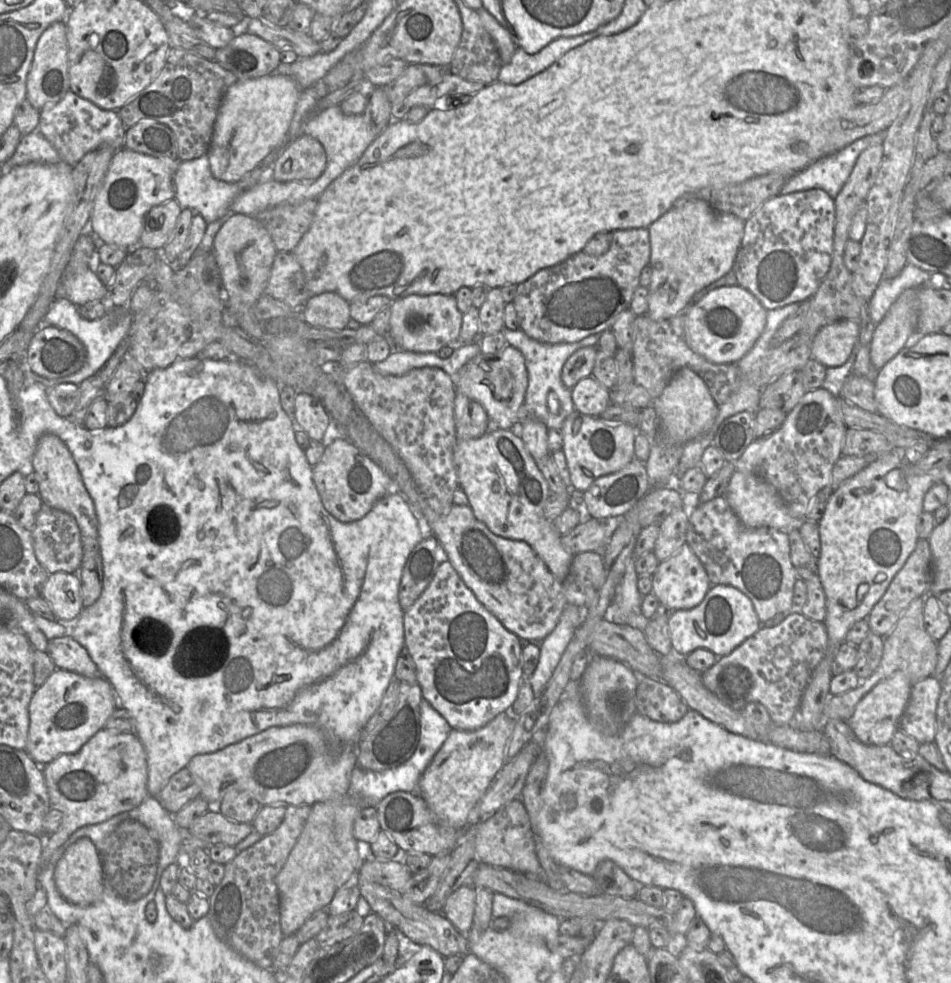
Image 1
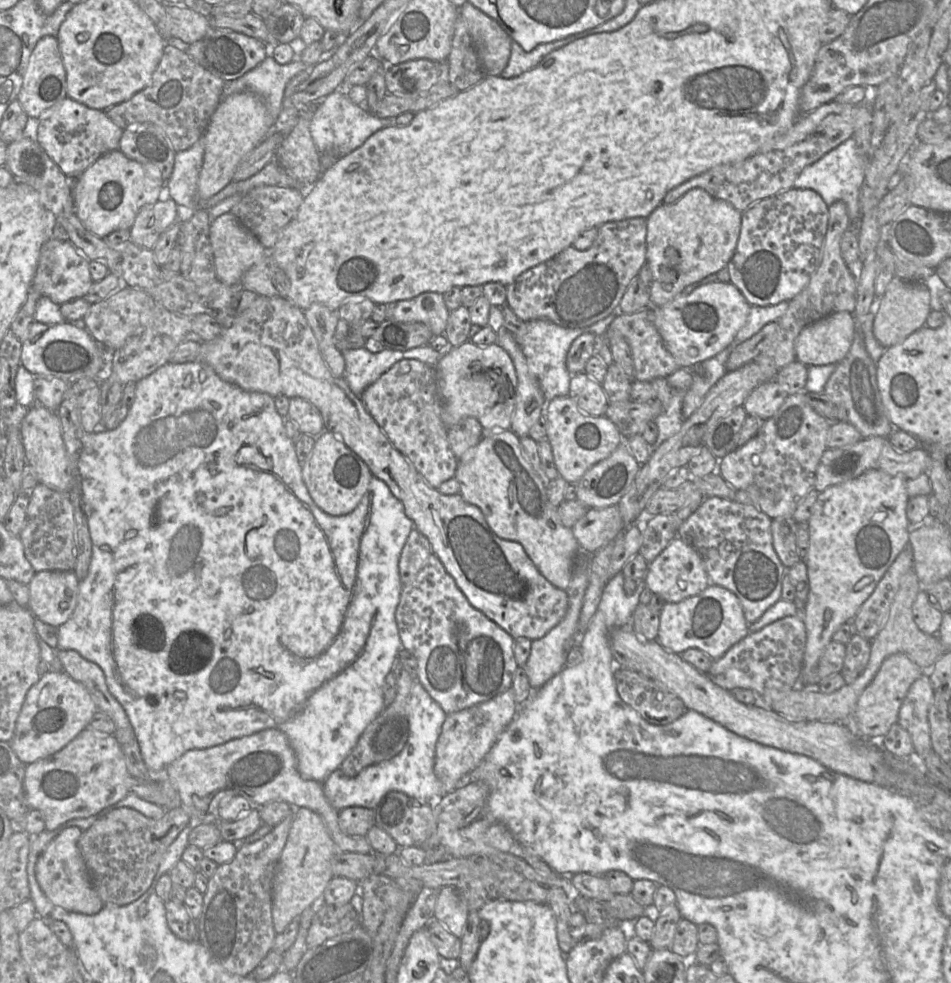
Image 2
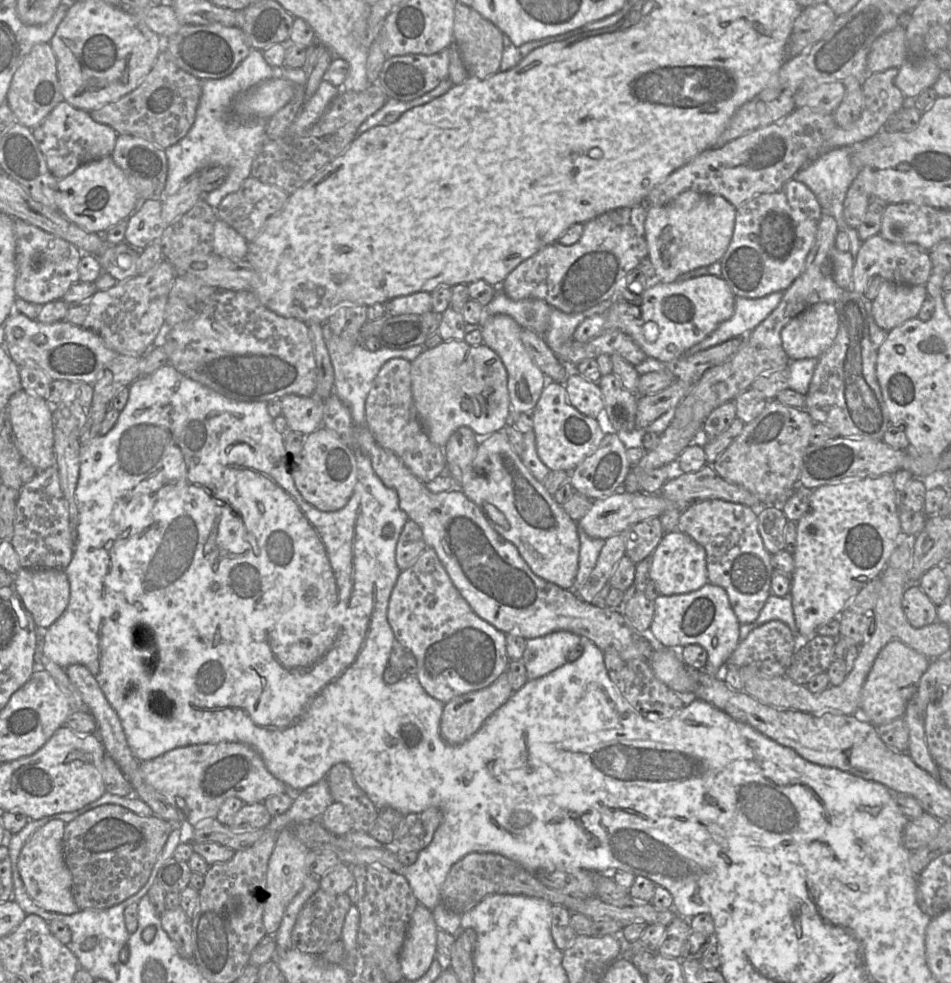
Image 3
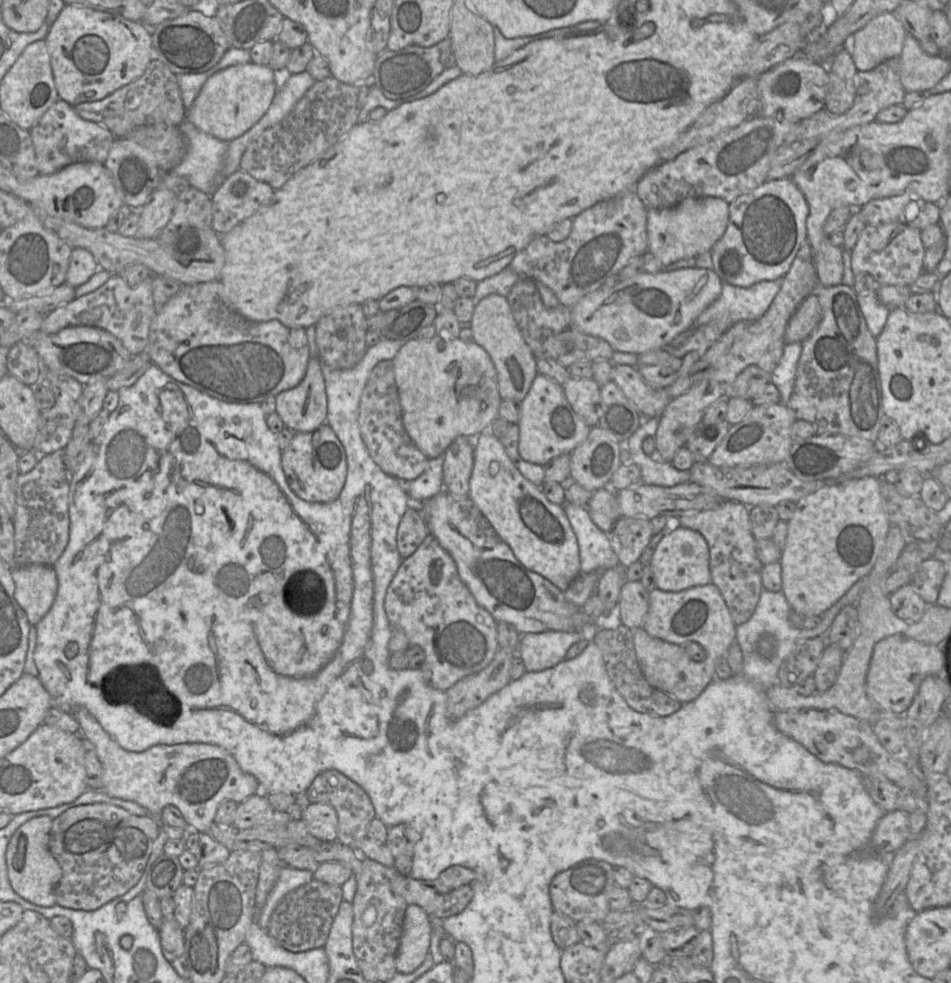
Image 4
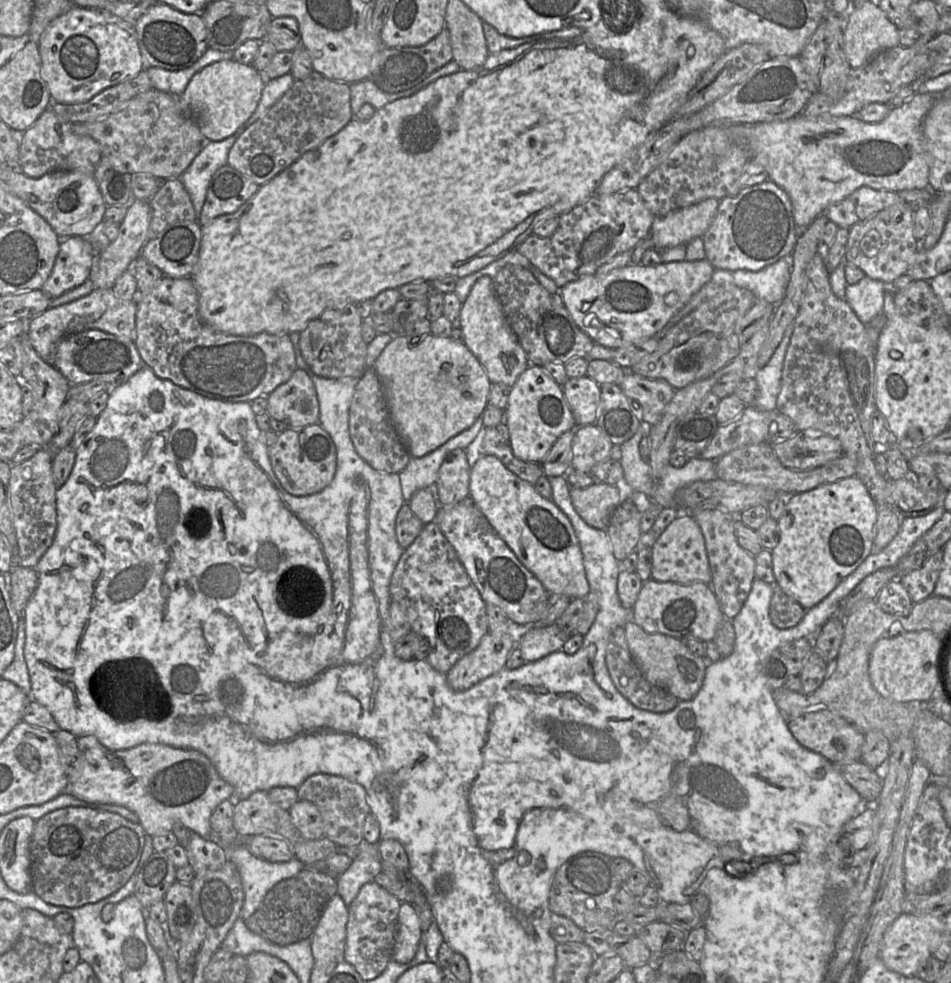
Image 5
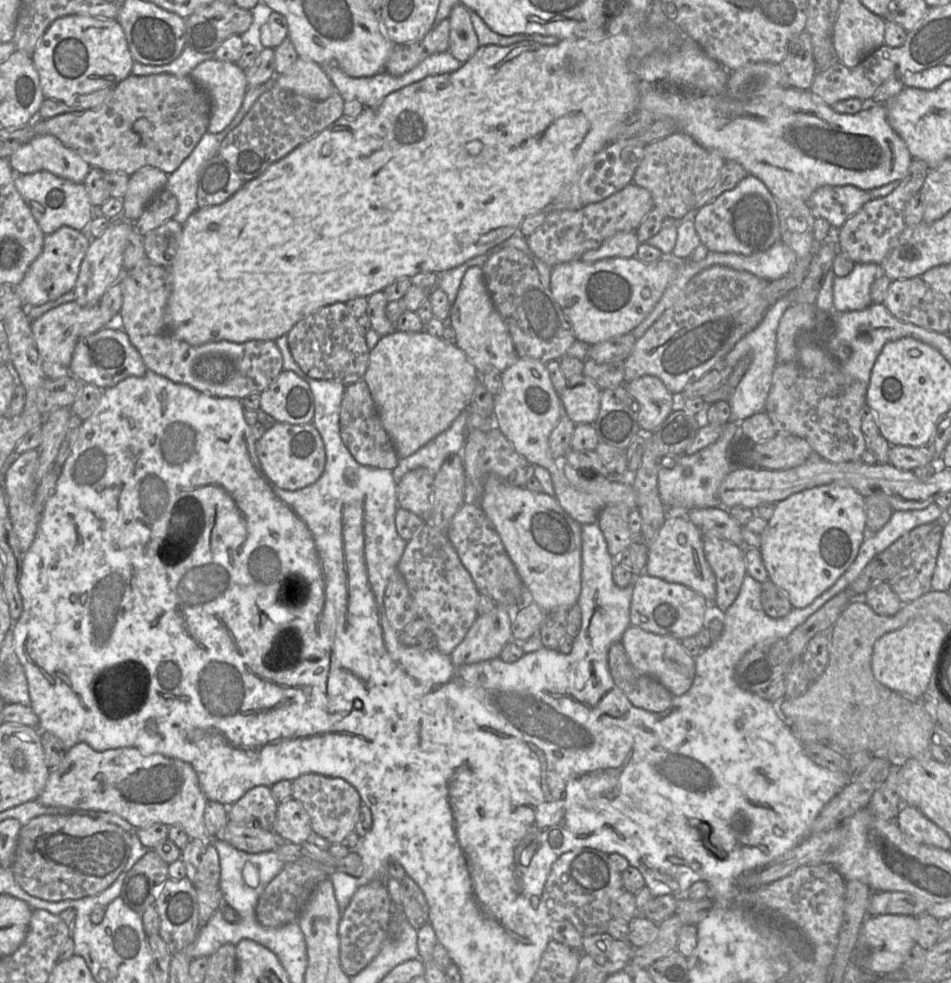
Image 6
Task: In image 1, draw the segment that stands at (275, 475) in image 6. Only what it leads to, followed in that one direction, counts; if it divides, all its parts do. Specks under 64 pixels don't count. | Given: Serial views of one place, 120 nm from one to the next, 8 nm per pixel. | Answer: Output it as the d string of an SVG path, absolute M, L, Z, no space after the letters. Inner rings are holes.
M331 437L320 461L312 467L312 479L324 508L336 520L352 523L364 518L394 487L391 476L345 437Z

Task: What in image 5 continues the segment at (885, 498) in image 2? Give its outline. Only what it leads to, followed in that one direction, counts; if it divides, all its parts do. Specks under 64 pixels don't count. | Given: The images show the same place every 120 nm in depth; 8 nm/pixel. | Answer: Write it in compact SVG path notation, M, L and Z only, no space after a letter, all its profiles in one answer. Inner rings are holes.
M857 476L788 495L783 513L777 519L779 542L771 550L777 587L805 610L817 605L871 553L876 517L877 504Z

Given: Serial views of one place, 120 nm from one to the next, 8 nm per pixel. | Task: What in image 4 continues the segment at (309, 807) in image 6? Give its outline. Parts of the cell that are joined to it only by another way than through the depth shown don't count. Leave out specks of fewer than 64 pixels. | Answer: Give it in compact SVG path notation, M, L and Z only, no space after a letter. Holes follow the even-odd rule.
M337 770L319 774L302 795L309 803L324 803L333 807L338 816L337 841L354 849L354 842L367 837L368 826L376 817L375 808L365 790Z

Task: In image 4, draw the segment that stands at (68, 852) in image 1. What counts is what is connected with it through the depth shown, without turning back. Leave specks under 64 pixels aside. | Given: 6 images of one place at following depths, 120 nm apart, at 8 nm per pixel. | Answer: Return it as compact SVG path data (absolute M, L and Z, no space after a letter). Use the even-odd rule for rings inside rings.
M50 816L34 817L22 824L12 835L6 850L8 878L12 889L26 901L42 907L56 905L55 887L62 869L49 850Z

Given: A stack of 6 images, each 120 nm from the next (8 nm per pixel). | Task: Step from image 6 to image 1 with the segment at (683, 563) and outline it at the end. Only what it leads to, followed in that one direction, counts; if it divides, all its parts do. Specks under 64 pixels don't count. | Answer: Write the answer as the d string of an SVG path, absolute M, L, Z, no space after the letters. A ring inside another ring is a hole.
M687 543L668 559L660 561L652 575L652 593L660 603L673 610L689 610L696 607L711 585L700 559Z

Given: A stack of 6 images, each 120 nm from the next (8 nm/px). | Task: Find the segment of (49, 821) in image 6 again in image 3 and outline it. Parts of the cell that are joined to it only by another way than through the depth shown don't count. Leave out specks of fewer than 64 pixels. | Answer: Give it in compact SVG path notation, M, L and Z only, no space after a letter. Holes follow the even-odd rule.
M104 804L66 823L62 848L72 876L72 895L80 910L106 909L136 894L148 881L175 825L157 815L141 816L116 804Z

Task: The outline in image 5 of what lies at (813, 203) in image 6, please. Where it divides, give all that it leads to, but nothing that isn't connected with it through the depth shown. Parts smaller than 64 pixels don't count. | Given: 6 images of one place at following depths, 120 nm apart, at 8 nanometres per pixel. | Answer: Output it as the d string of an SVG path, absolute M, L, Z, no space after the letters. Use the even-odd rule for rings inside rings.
M863 186L845 199L830 205L822 215L839 228L850 228L902 200L898 192Z

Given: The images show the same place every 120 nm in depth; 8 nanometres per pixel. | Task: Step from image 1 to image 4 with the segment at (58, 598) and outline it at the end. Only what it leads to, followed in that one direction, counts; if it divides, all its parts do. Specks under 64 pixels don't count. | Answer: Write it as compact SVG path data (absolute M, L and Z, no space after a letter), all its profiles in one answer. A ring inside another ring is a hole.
M33 564L12 567L15 584L14 597L26 613L31 625L36 626L47 614L55 600L58 578L53 566Z

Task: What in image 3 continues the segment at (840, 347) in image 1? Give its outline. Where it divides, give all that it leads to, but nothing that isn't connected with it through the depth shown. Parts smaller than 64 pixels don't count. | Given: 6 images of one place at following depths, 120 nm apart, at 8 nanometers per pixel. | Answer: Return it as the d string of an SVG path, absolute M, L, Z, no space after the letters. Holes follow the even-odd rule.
M819 302L793 317L781 331L790 360L819 358L833 343L839 328L834 304Z

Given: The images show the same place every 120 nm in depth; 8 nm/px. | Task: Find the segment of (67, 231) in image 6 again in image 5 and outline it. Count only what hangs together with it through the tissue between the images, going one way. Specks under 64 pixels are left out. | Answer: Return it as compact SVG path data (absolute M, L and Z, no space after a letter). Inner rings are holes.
M82 236L60 237L60 248L52 271L41 290L50 298L83 284L90 274L94 251Z

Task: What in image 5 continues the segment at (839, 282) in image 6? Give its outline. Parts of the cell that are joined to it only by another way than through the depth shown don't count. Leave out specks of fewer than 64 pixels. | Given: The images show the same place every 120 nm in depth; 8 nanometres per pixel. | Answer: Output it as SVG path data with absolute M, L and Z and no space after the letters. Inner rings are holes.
M868 276L846 287L846 301L863 324L883 313L886 285Z

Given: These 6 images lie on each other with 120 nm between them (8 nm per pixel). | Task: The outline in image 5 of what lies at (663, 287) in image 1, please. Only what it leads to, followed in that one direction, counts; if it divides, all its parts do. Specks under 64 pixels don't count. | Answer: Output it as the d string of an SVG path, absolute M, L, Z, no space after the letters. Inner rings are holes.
M710 198L699 203L672 211L665 216L654 217L650 236L654 249L686 245L694 238L701 238L712 223L719 206L719 200Z

